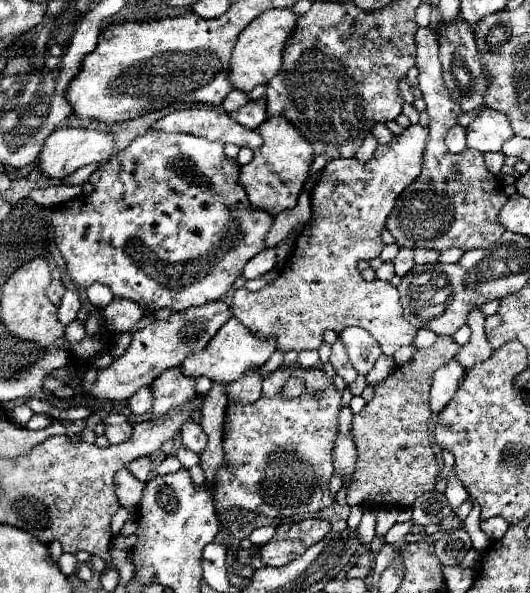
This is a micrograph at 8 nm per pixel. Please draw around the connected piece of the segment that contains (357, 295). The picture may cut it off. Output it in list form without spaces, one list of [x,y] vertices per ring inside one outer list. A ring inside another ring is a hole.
[[[411,124],[403,134],[395,136],[391,144],[377,146],[373,158],[359,162],[357,158],[339,158],[331,160],[319,174],[315,188],[311,190],[311,220],[305,224],[303,232],[295,242],[291,258],[281,268],[279,276],[259,292],[247,292],[245,288],[237,290],[233,296],[233,316],[247,326],[259,340],[277,340],[277,350],[301,352],[317,350],[323,344],[323,334],[335,330],[337,334],[347,326],[365,328],[381,346],[385,356],[393,356],[397,348],[413,342],[417,328],[403,318],[403,308],[399,302],[399,292],[390,282],[373,280],[367,282],[357,270],[359,260],[373,260],[383,250],[381,232],[387,226],[387,216],[391,214],[397,196],[419,176],[423,146],[427,144],[429,130]]]

